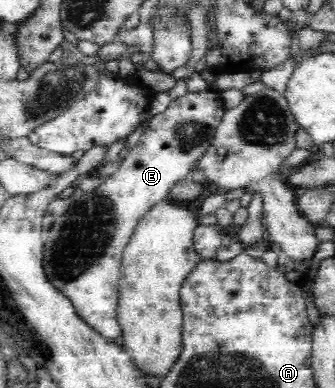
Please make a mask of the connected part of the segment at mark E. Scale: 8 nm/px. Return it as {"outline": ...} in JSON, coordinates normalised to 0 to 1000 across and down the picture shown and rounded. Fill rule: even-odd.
{"outline":[[[633,229],[519,250],[484,291],[451,304],[376,405],[355,407],[346,441],[281,492],[248,495],[182,559],[164,559],[134,624],[131,691],[143,716],[215,768],[233,809],[322,876],[367,863],[346,802],[370,634],[418,554],[454,523],[501,513],[513,482],[591,430],[609,394],[633,379],[669,284],[657,240]]]}

